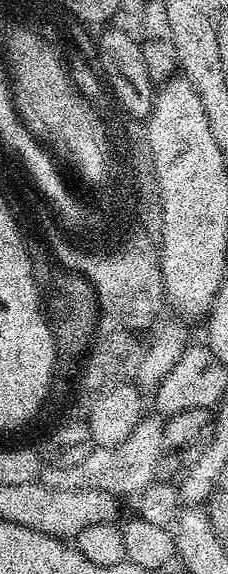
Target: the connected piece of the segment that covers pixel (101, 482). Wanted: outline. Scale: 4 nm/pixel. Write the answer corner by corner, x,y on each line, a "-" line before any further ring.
153,419
141,420
136,427
136,432
130,434
130,438
126,438
126,442
122,442
116,448
93,447
92,453
86,457
86,462
78,462
78,466
41,467
39,483
62,490
78,490
79,488
106,490
121,498
139,494
146,485
156,479
158,450
162,442
162,424
159,419

